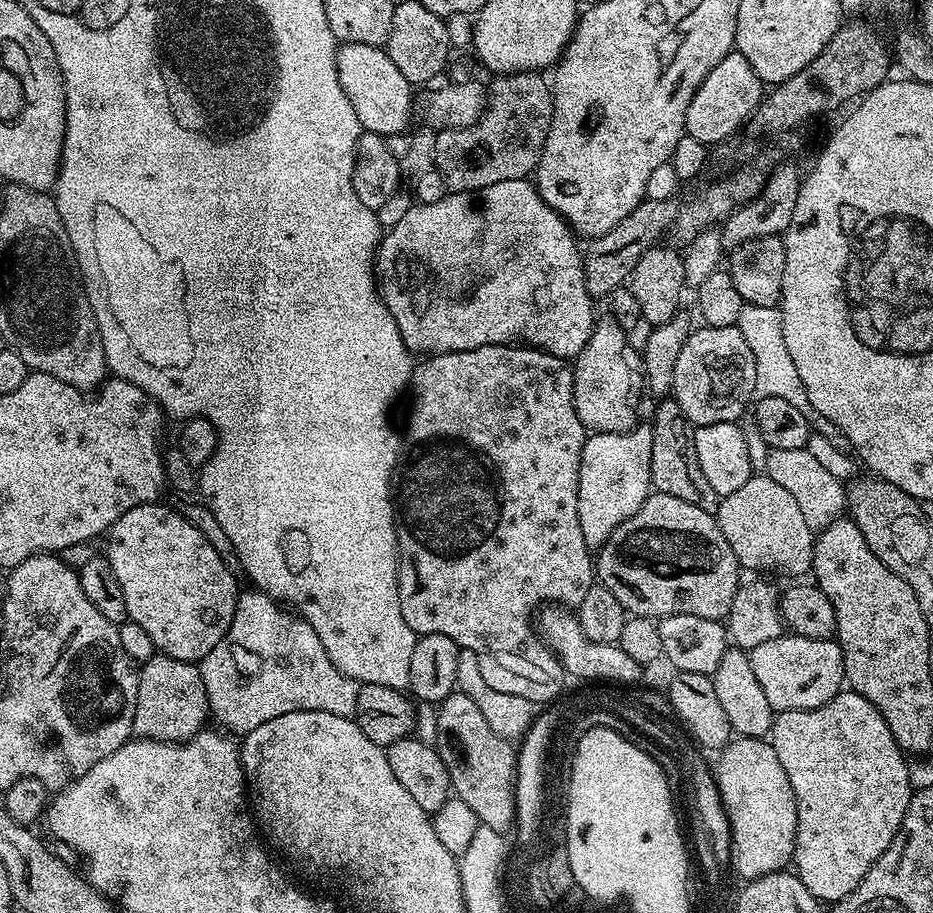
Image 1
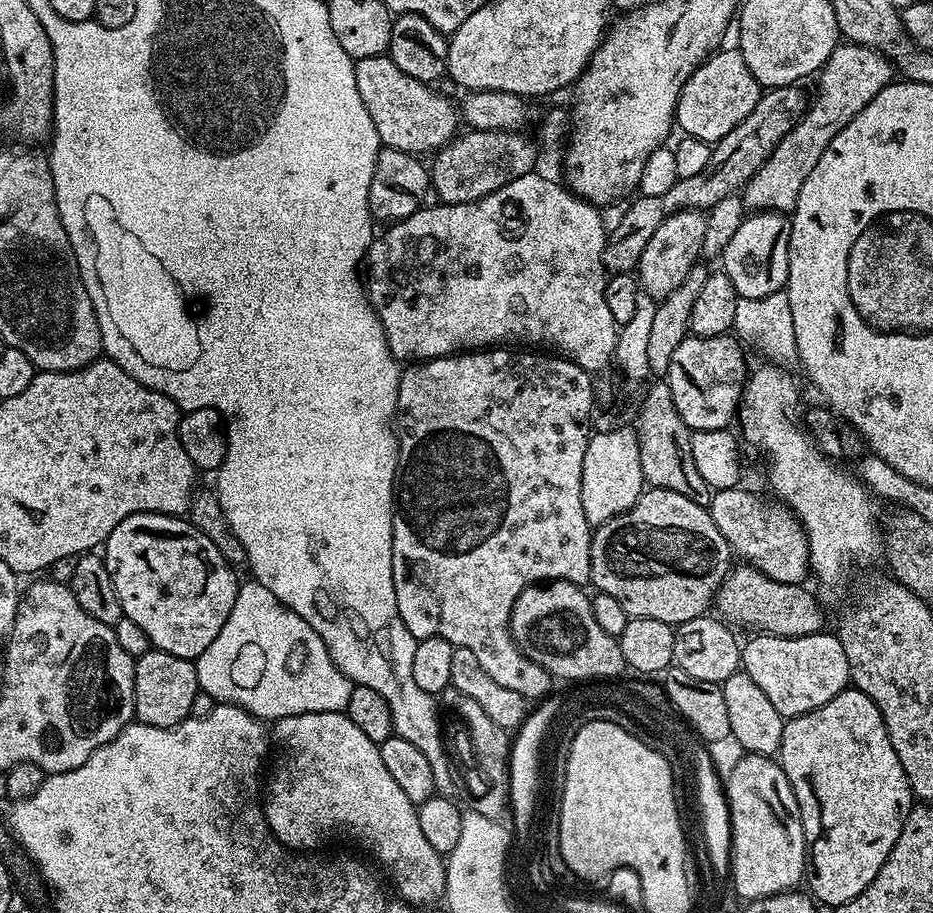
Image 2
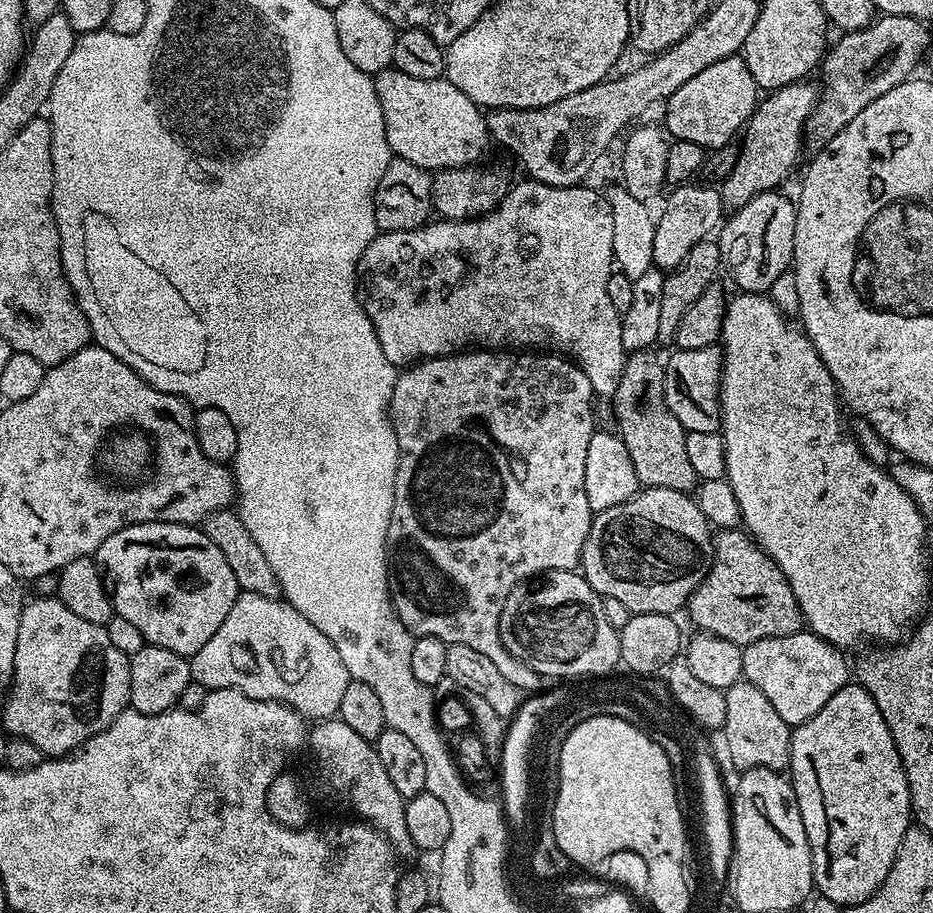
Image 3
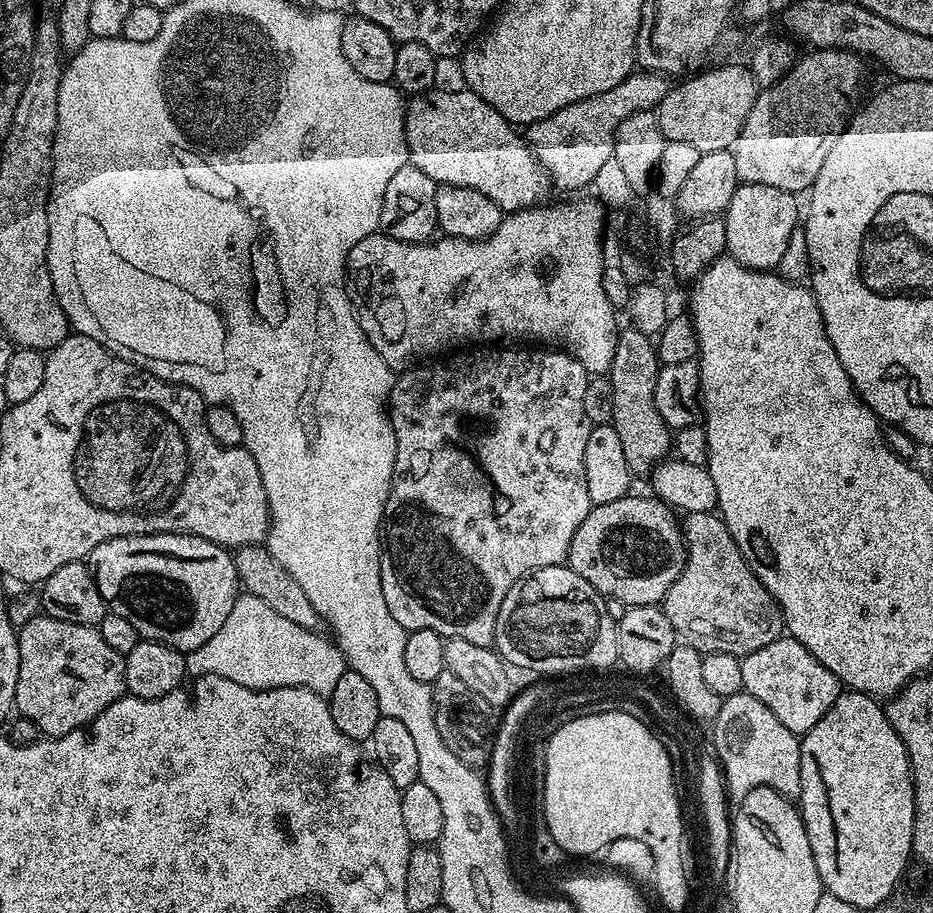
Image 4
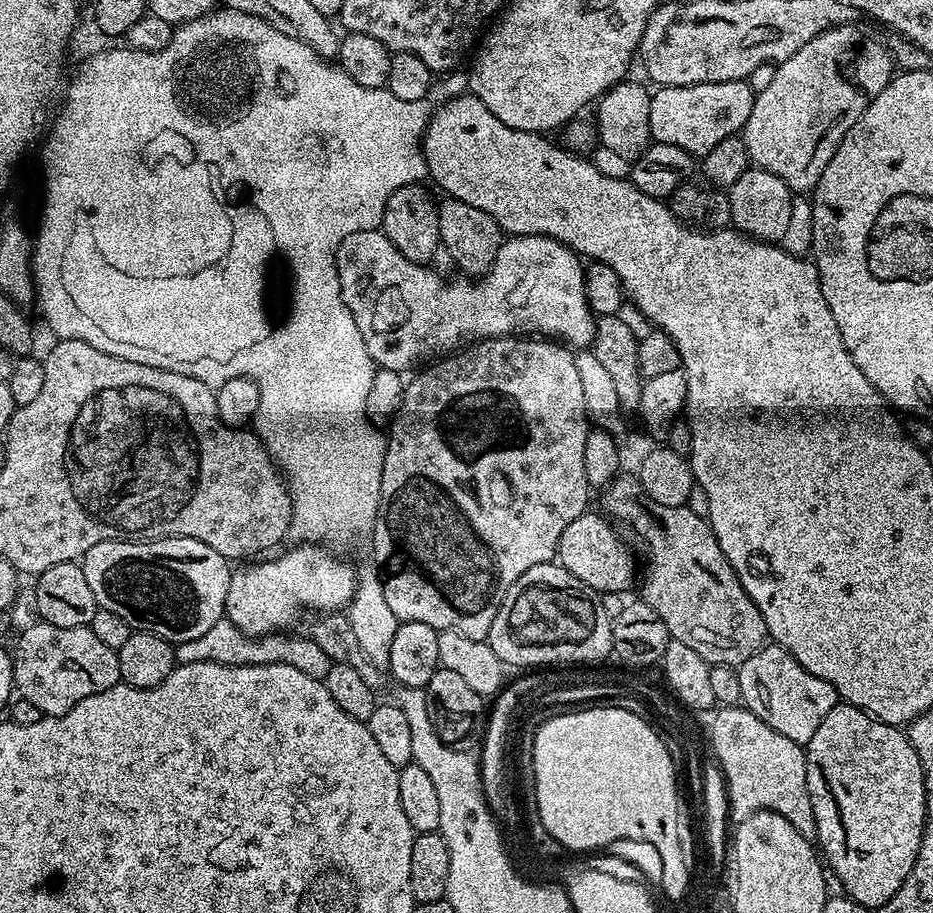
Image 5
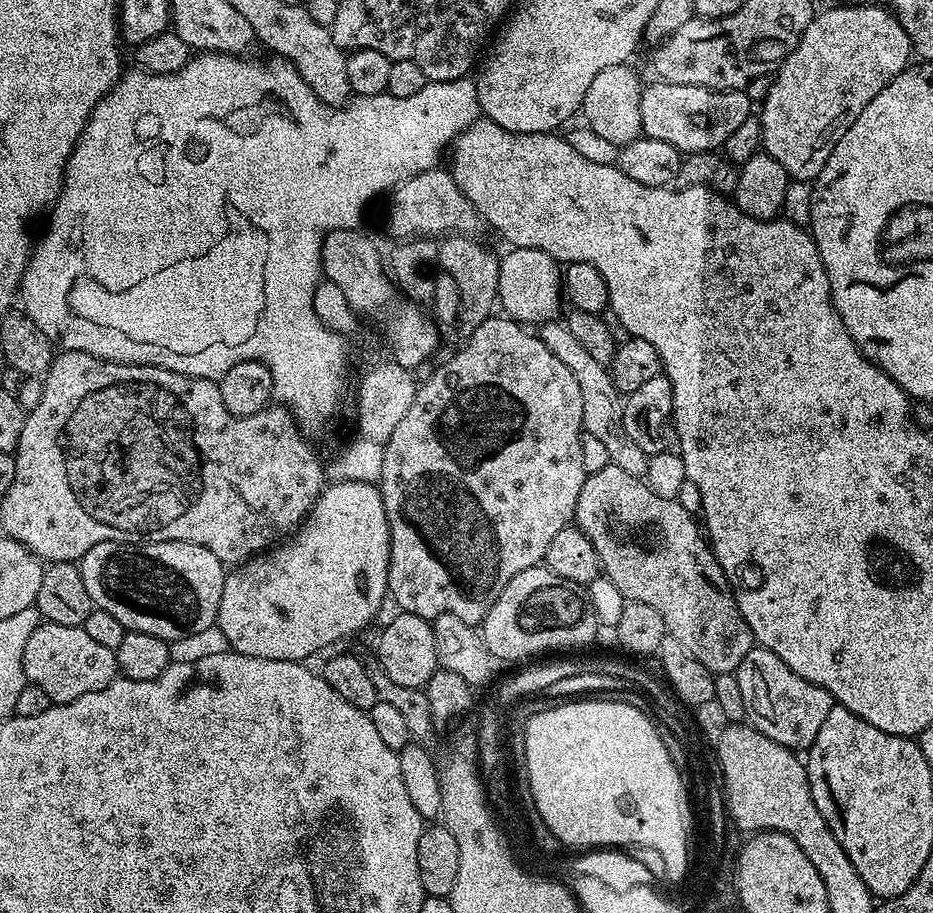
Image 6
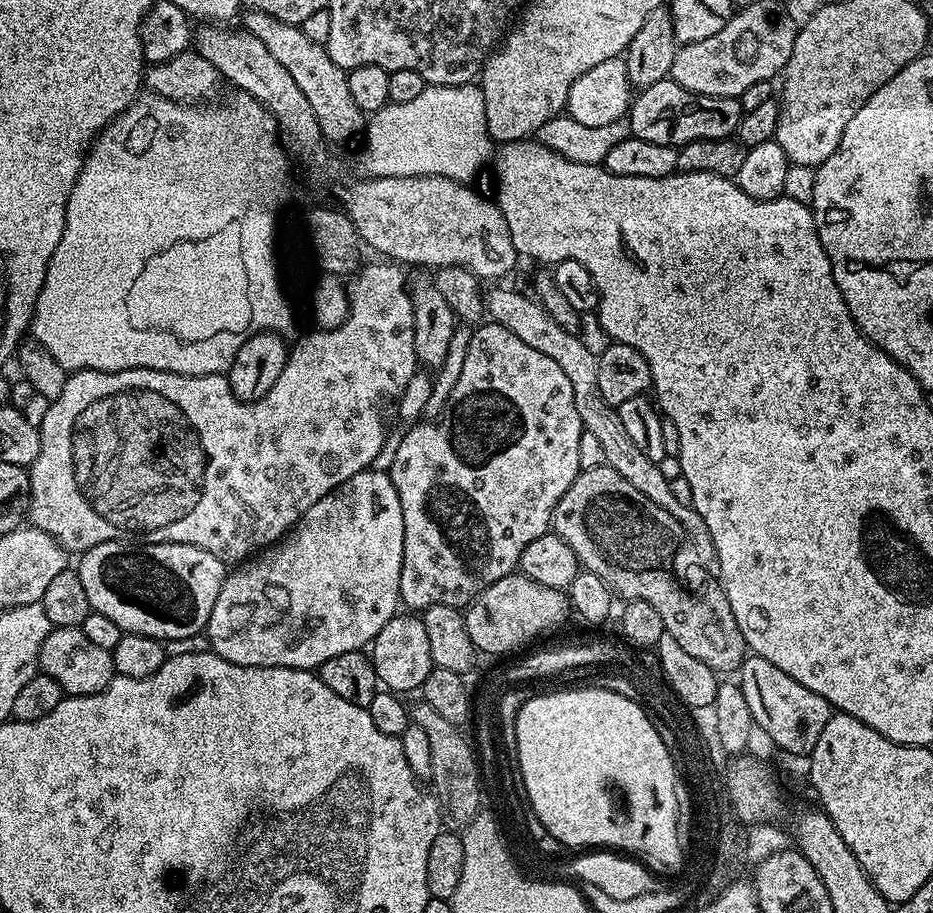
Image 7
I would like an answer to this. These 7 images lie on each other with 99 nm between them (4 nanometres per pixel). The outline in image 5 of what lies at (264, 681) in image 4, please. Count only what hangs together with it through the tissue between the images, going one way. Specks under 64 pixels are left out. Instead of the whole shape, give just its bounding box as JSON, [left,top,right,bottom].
[175,618,333,678]

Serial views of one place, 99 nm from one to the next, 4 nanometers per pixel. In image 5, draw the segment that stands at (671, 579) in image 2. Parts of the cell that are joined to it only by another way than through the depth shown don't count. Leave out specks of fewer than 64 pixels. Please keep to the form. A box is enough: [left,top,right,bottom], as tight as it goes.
[558,510,637,592]

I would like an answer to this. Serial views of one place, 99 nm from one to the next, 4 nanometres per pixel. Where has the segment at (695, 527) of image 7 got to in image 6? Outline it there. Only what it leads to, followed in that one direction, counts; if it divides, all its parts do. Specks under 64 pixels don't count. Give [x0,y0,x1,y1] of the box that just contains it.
[538,319,648,477]

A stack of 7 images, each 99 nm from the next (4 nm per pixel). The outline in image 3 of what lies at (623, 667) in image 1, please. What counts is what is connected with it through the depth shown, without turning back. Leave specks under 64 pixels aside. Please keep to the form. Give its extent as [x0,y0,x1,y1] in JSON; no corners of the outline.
[500,571,620,678]

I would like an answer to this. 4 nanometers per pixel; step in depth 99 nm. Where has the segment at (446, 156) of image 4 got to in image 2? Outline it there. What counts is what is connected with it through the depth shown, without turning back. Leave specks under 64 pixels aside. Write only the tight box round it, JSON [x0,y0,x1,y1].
[355,56,457,154]

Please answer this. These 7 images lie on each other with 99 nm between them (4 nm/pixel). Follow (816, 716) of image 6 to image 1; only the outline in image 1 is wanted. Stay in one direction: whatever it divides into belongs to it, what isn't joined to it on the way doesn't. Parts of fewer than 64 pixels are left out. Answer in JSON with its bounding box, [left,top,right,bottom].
[748,634,845,713]

